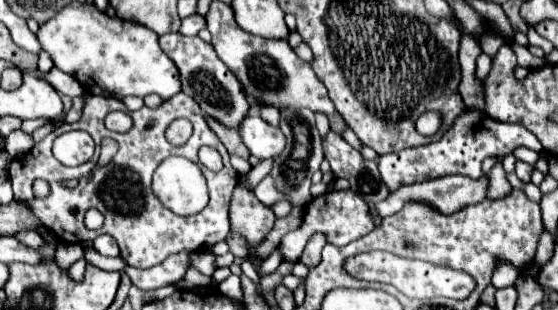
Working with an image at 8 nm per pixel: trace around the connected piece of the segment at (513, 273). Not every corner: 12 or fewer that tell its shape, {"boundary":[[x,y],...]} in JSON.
{"boundary":[[499,264],[493,286],[513,286],[519,272],[511,264]]}

